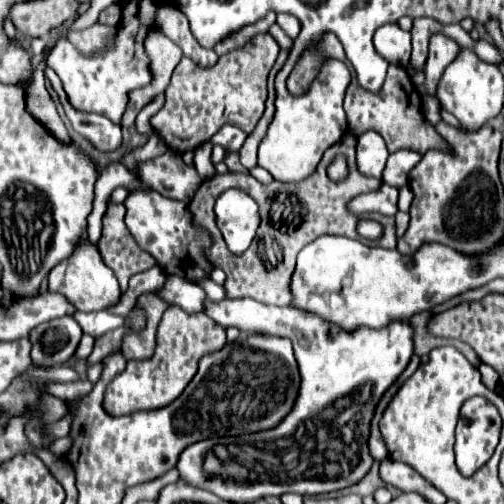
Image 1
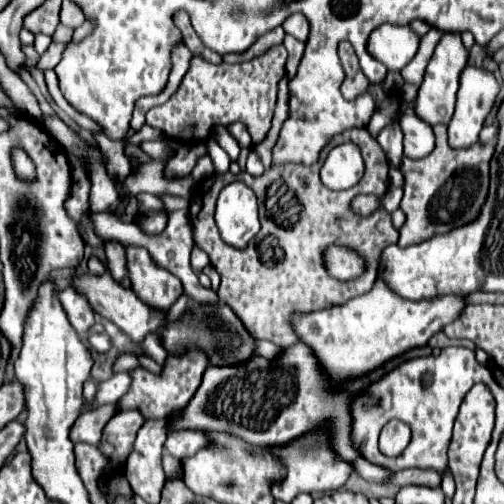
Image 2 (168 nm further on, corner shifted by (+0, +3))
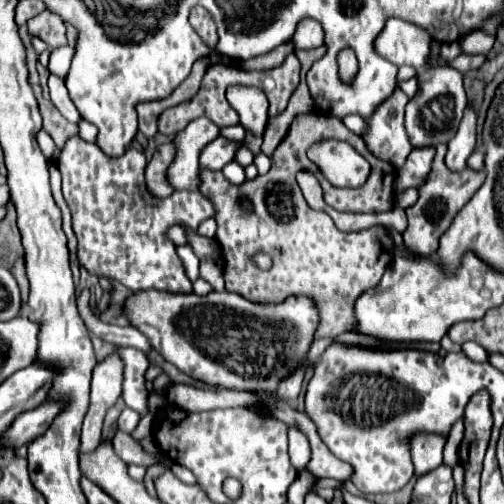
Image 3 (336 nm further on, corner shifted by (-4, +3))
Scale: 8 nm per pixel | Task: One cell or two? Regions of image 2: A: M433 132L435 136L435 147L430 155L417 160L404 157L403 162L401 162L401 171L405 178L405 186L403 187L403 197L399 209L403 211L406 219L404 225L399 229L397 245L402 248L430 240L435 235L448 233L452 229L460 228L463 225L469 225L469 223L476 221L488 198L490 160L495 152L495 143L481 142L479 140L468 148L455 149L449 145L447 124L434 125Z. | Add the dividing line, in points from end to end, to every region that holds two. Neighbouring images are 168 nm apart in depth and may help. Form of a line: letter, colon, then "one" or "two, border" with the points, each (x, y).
A: one

